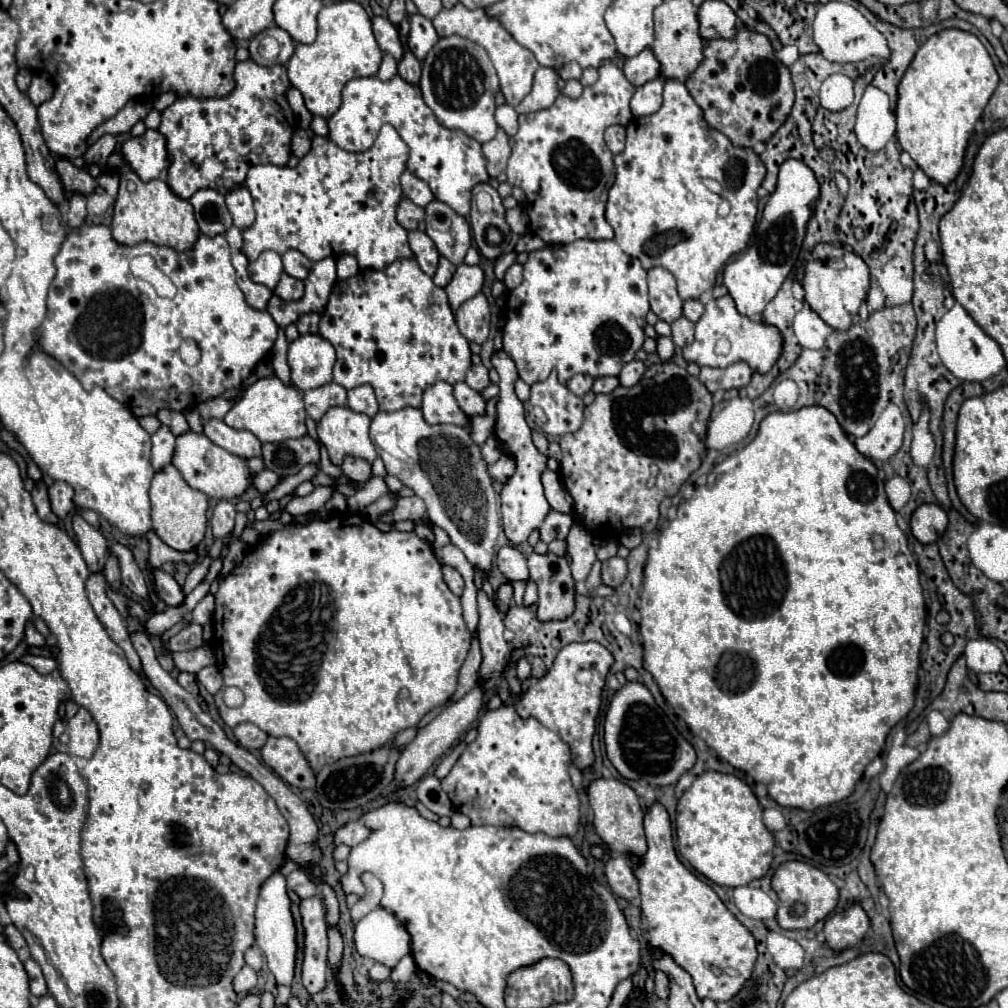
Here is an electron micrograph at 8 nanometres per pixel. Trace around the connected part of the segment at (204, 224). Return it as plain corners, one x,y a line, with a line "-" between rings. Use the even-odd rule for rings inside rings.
211,188
197,190
189,198
189,202
195,208
195,218
201,228
201,234
217,236
233,226
231,214
225,206
225,198
217,190
211,190

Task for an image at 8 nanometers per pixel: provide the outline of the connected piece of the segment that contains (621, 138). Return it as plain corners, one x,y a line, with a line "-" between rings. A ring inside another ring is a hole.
609,126
605,130
605,142
613,154
619,154
625,146
625,128
623,126

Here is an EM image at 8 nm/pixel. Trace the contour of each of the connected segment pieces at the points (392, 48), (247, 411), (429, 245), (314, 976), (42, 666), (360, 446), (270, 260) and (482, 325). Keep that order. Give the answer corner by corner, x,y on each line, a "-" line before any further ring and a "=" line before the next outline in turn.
373,16
373,32
375,32
377,44
379,44
379,48
381,48
383,52
391,54
395,60
401,60
401,58
403,58
405,48
403,48
403,44
401,44
397,26
393,26
387,18
=
277,376
261,378
251,384
243,398
229,410
225,422
237,430
253,432
261,442
283,442
289,438
303,438
307,434
305,428
307,412
303,408
303,396
297,386
283,384
=
411,230
409,232
409,246
415,254
415,260
419,264
419,268
433,278
435,270
437,270
437,262
439,262
439,252
433,244
433,240
421,232
421,230
=
319,896
305,898
299,904
301,924
305,930
303,940
303,974
301,980
309,994
317,994
327,984
327,922
325,906
=
24,654
19,661
31,665
41,674
48,674
57,669
57,661
52,657
=
333,406
317,424
317,434
327,446
335,464
341,464
345,456
357,456
367,462
375,460
375,446
369,438
371,418
367,414
353,412
351,408
=
265,250
255,262
249,262
249,276
257,284
265,284
269,290
273,290
283,274
283,264
281,256
=
481,292
461,304
461,308
457,310
457,326
461,334
471,342
483,344
487,340
491,326
491,312
487,298

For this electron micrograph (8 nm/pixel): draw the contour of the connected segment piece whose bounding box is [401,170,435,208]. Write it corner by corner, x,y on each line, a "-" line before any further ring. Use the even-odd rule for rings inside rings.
409,170
403,172
403,176
401,176
401,188
403,188
403,194
421,208
425,208
435,198
429,184
425,180
417,178
415,174
411,174

